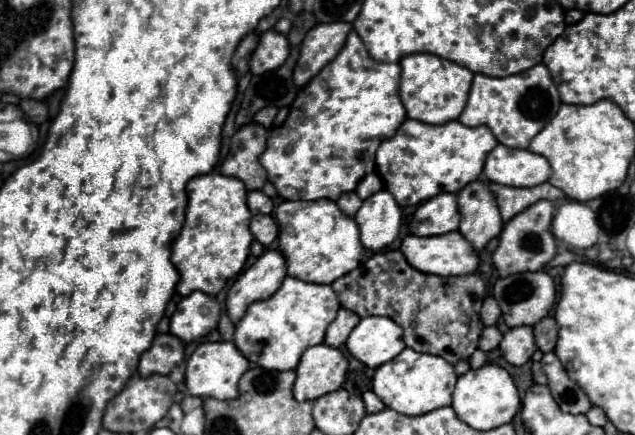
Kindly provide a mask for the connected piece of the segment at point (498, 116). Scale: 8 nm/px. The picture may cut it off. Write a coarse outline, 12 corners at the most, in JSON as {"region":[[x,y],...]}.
{"region":[[550,70],[476,74],[460,122],[488,126],[508,148],[560,108]]}

